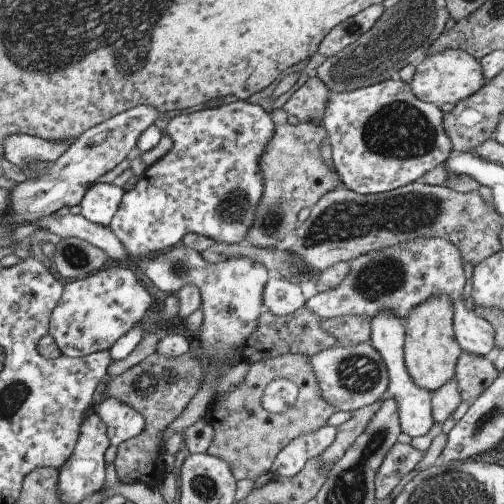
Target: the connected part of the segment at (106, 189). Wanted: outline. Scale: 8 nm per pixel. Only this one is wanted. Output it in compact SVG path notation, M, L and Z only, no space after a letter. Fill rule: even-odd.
M94 183L80 203L80 214L94 224L109 226L126 191L112 183Z

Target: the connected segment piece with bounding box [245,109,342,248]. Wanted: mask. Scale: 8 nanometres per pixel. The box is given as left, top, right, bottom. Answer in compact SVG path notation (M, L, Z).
M284 109L272 110L269 114L274 122L274 136L266 144L260 156L260 172L264 178L262 200L256 208L254 224L246 234L245 243L269 248L280 242L298 227L298 214L304 208L314 208L314 205L324 194L342 184L336 166L328 166L324 162L320 148L324 142L329 142L330 136L322 125L300 121L298 124L288 123L288 112Z

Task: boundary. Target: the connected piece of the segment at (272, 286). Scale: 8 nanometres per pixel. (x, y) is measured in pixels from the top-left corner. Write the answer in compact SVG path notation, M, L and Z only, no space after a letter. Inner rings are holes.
M272 278L263 287L262 300L264 309L274 316L284 317L306 305L300 282L286 278Z

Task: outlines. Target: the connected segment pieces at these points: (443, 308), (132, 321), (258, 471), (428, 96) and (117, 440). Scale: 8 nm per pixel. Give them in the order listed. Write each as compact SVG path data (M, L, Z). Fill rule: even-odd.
M446 294L432 296L410 310L405 321L403 353L406 370L418 388L426 388L433 393L455 378L461 346L454 336L454 306Z
M106 266L94 276L76 279L64 285L56 308L50 314L48 334L58 345L62 355L82 358L94 352L110 350L122 334L130 332L153 310L154 299L134 276L133 268Z
M286 353L251 364L246 378L224 396L226 400L220 401L220 404L206 413L205 418L214 428L214 440L207 453L224 460L237 481L244 478L256 481L259 476L271 470L278 453L294 438L326 427L330 417L338 412L338 408L324 400L308 357L302 353ZM282 378L297 384L297 399L290 410L272 414L262 406L262 395L270 382Z
M462 49L444 50L438 54L427 54L422 58L422 62L417 64L415 73L410 84L410 90L420 99L428 103L434 103L438 106L450 102L450 104L459 103L468 96L478 92L487 80L482 74L482 66L479 59L476 59L468 52Z
M106 396L96 408L100 420L108 428L108 440L112 446L117 447L144 430L145 420L142 414L132 406L120 402L118 398Z

